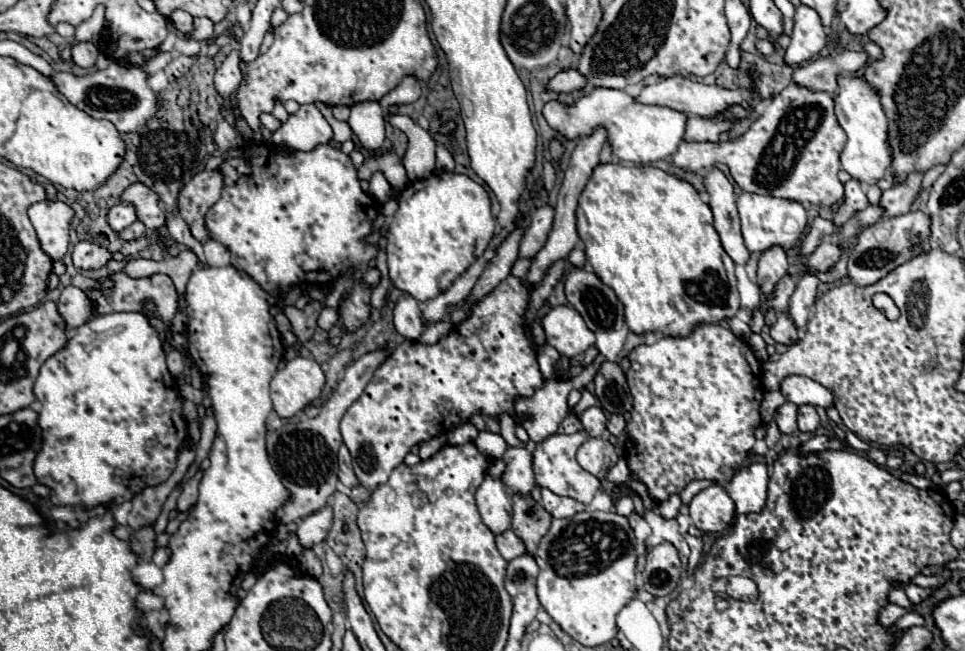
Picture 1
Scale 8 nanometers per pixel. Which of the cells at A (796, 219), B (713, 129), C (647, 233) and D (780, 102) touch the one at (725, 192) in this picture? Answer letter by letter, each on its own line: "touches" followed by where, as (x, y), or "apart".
A: touches (740, 225)
B: apart
C: touches (718, 235)
D: touches (711, 167)

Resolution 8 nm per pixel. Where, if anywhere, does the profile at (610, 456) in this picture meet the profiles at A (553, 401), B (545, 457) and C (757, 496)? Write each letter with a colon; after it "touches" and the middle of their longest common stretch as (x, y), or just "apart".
A: apart
B: touches (581, 466)
C: apart

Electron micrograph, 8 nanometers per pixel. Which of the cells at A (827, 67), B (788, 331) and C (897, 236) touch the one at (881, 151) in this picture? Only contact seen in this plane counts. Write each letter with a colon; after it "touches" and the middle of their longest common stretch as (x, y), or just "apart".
A: touches (837, 81)
B: apart
C: apart

